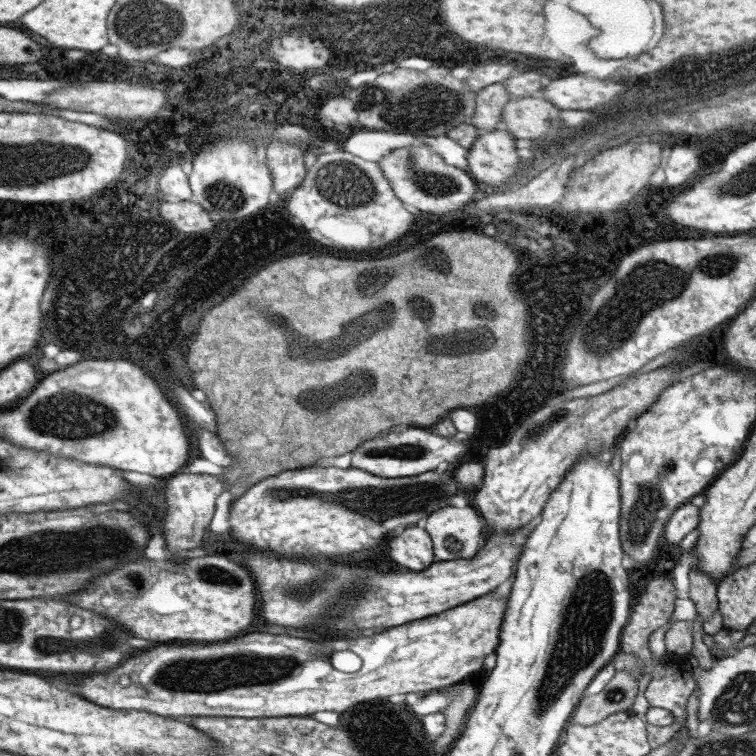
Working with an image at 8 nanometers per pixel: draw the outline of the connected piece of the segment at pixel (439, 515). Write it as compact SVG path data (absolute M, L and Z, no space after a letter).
M468 503L462 508L447 505L428 514L420 523L432 542L432 553L437 561L470 559L475 556L486 535L483 518L473 506Z

